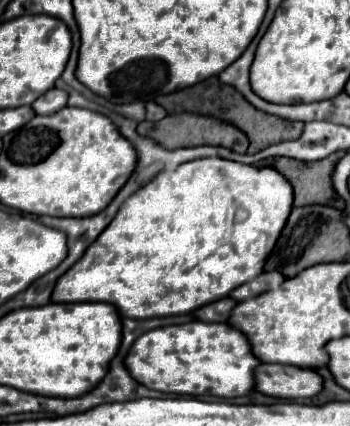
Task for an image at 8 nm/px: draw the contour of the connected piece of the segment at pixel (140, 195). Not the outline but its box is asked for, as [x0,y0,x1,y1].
[51,158,293,318]

